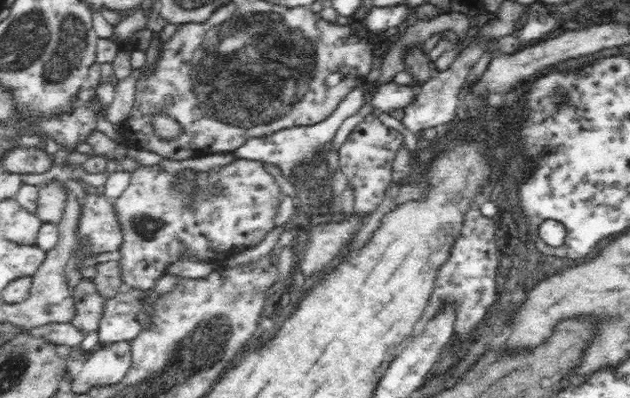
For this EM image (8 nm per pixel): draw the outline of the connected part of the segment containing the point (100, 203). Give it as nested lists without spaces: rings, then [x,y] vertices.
[[[106,193],[88,195],[82,208],[77,236],[78,239],[92,240],[91,252],[95,257],[106,252],[120,252],[124,235],[122,235],[122,225],[118,220],[114,199]]]

